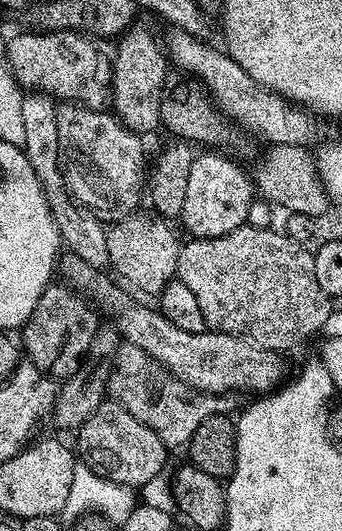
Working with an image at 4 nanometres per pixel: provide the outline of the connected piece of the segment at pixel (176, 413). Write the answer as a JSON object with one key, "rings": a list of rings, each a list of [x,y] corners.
{"rings":[[[137,349],[131,352],[131,355],[123,357],[122,363],[128,370],[134,371],[134,375],[111,374],[108,380],[109,394],[113,402],[124,405],[124,409],[128,409],[132,417],[144,421],[144,425],[148,425],[148,429],[152,429],[156,437],[160,437],[167,449],[185,448],[206,418],[216,414],[224,415],[231,410],[226,395],[199,393],[177,377],[162,379],[163,372],[147,356]]]}

